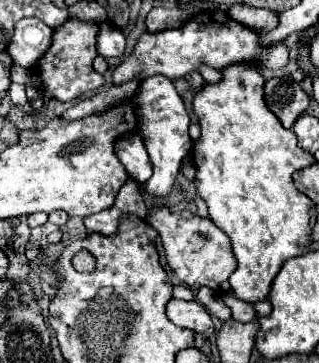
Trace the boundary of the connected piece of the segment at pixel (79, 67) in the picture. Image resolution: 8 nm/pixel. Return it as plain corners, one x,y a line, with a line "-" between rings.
69,17
63,25
53,31
53,43
45,55
33,67
39,79
39,89
47,91
57,101
73,101
85,93
97,91
105,85
105,77
93,69
93,59
97,57
97,21
83,21

